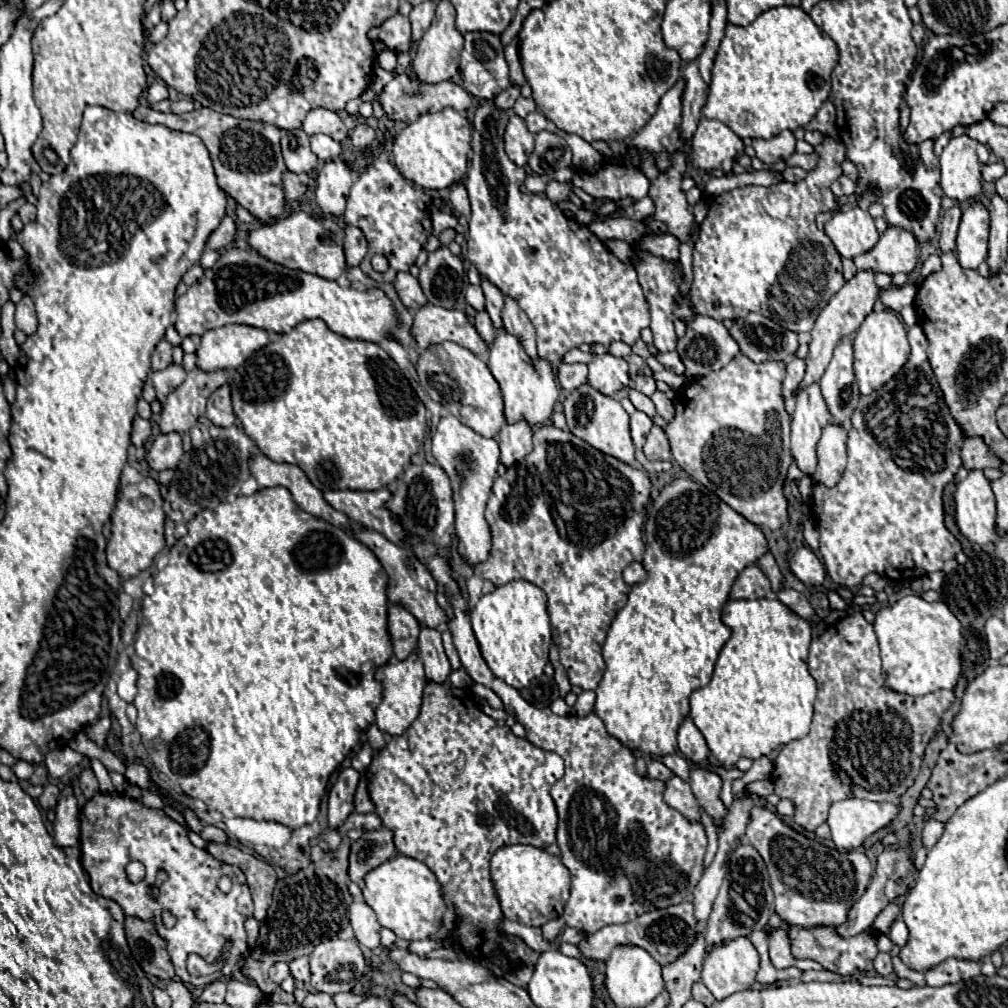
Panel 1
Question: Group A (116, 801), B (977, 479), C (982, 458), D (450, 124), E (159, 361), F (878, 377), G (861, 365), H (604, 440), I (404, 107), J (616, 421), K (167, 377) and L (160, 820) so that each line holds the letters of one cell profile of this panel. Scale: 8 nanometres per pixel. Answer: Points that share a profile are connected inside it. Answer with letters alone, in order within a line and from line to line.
A L
B
C
D
E
F G
H J
I
K

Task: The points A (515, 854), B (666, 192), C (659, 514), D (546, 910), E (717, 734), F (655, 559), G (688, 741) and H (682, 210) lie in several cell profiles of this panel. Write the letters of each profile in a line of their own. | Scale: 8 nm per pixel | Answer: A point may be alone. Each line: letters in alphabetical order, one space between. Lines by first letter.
A D
B H
C F
E
G

